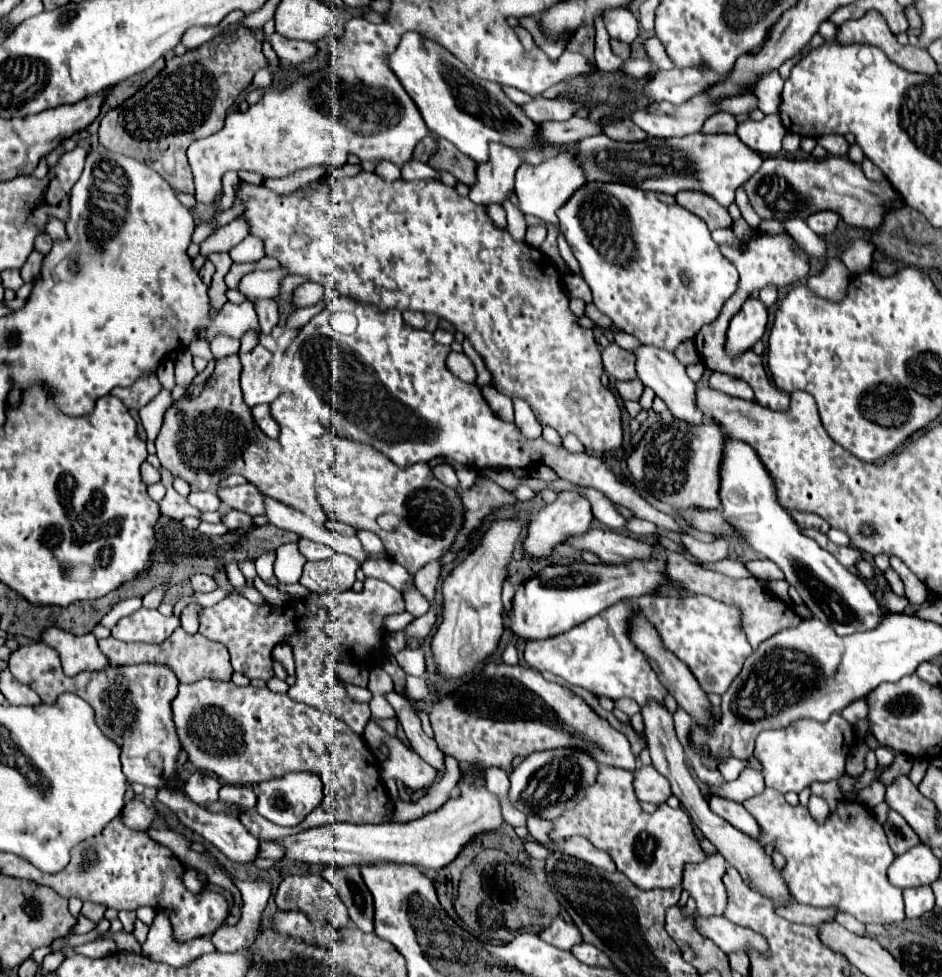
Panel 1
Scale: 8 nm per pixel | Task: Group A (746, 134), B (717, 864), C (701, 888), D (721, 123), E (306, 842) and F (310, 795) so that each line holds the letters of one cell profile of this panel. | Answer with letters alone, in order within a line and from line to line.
A
B C
D
E
F

